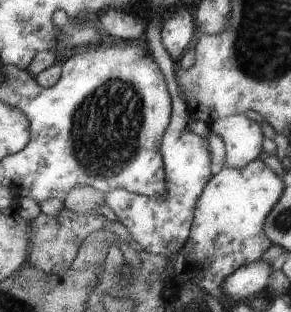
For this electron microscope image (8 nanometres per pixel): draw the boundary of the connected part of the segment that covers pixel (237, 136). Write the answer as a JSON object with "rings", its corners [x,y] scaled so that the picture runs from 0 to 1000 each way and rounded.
{"rings":[[[856,365],[797,369],[739,385],[718,407],[766,449],[777,535],[828,542],[893,510],[914,410],[887,378]]]}

